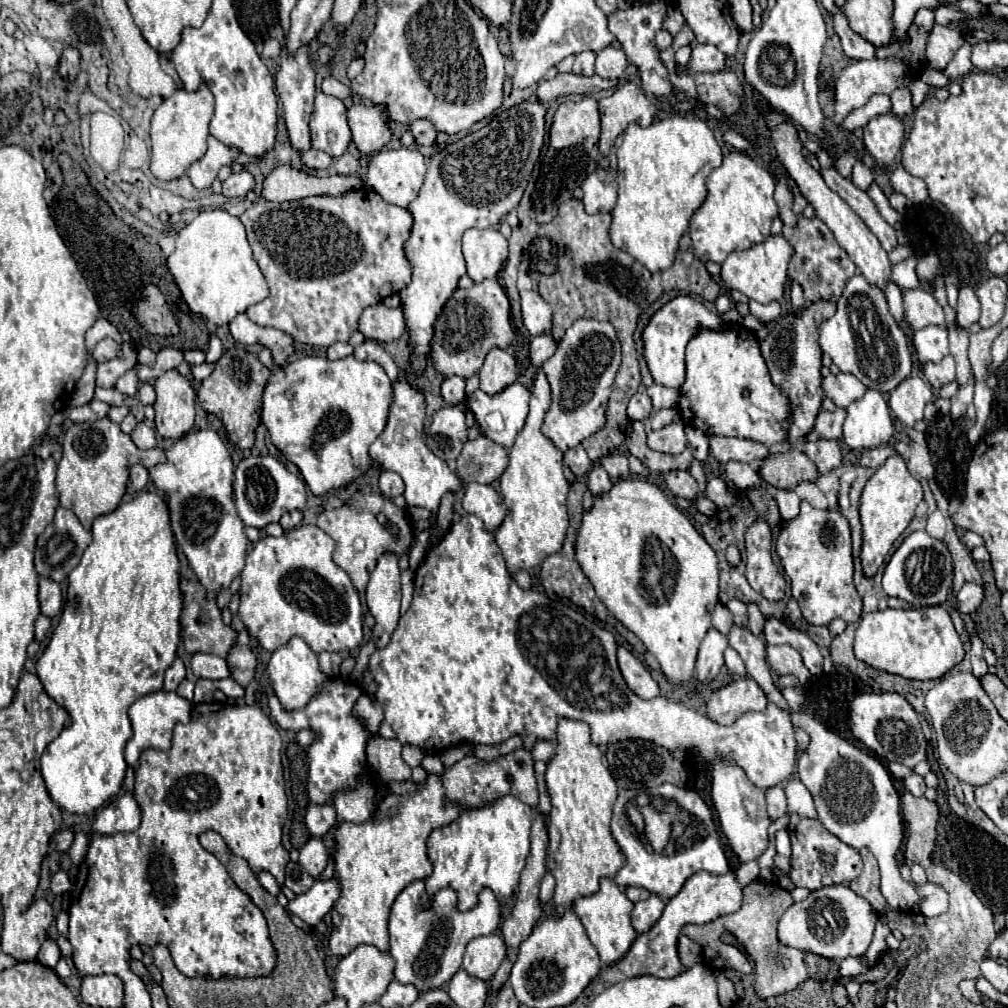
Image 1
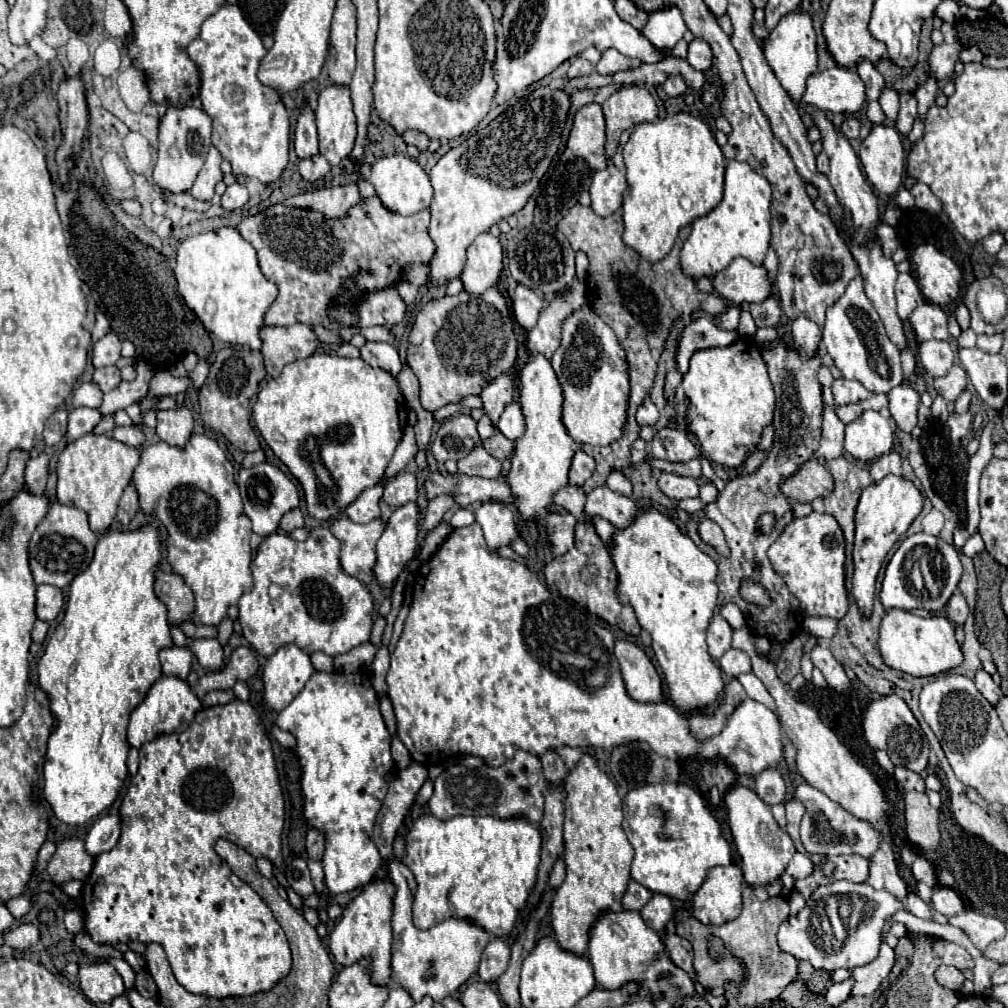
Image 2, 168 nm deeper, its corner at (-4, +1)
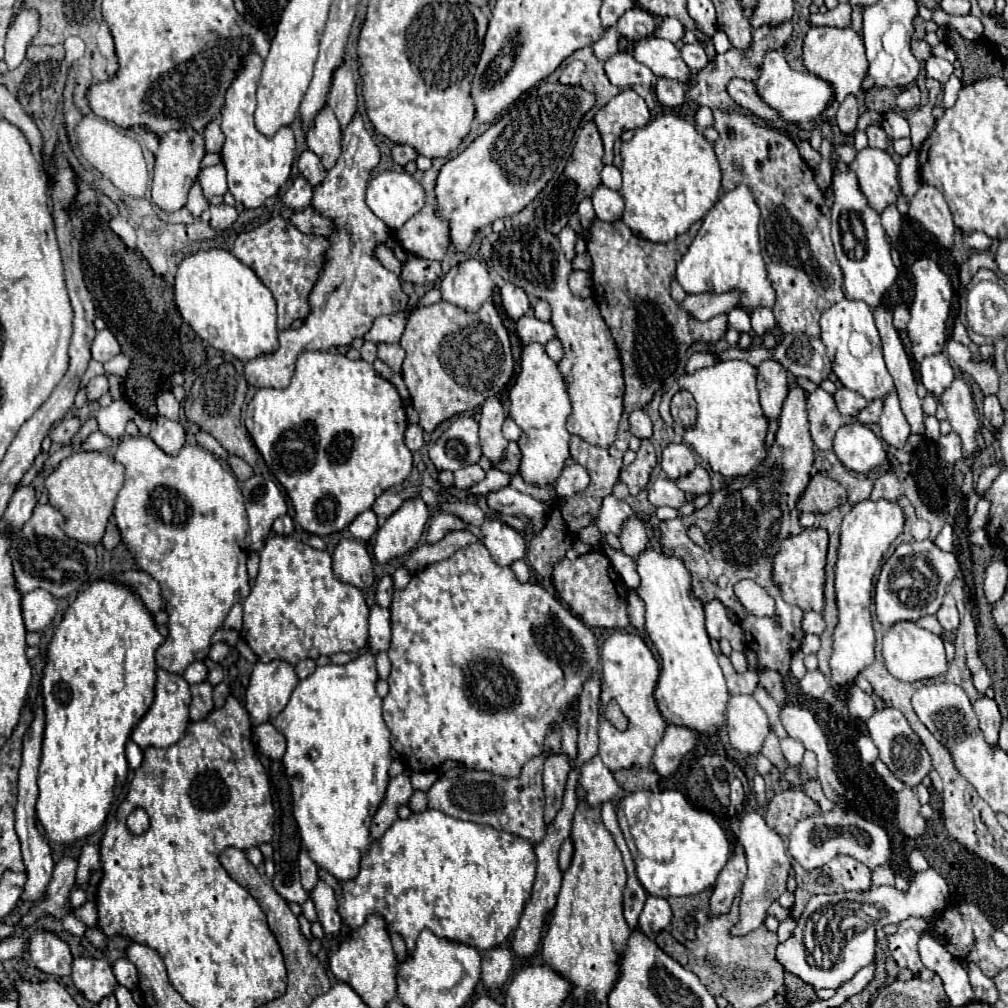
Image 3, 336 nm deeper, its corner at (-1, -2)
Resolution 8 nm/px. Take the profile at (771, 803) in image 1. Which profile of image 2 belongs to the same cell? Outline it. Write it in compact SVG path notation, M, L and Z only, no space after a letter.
M765 769L755 777L757 795L765 803L783 803L785 801L785 781L777 769Z

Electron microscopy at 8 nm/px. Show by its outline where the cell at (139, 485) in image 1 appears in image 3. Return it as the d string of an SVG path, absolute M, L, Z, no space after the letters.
M110 520L110 522L108 522L108 528L106 528L106 534L104 534L104 538L102 538L102 544L104 544L104 548L110 550L110 548L118 546L120 540L122 540L122 534L120 534L116 522Z

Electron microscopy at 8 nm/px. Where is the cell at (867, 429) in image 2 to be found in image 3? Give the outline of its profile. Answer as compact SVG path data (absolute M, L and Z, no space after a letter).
M848 422L840 426L834 438L834 454L838 460L854 472L870 472L886 462L884 442L872 428L860 422Z

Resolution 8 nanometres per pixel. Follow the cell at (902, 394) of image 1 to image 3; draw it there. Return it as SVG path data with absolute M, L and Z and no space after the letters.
M892 390L884 398L884 410L882 410L882 416L880 416L878 424L880 424L882 438L888 444L892 444L896 448L904 446L904 442L910 436L910 430L908 430L908 422L904 418L904 412L900 410L900 400L898 400L896 390Z

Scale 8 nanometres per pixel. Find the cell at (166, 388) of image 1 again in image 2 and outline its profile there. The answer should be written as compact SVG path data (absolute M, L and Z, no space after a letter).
M187 407L175 411L157 411L157 435L173 447L183 447L193 431L193 417Z

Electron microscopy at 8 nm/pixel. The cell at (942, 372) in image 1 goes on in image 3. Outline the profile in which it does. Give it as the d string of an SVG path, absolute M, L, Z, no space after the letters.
M962 376L954 378L950 388L944 390L940 396L940 404L948 412L948 420L952 424L952 430L962 438L962 452L964 458L970 458L976 452L976 442L974 442L974 432L982 428L982 424L976 418L974 412L974 398L970 386L964 382Z

